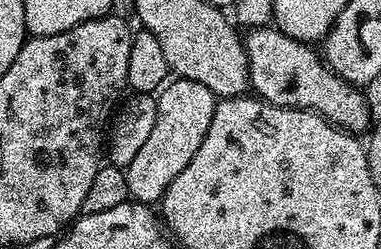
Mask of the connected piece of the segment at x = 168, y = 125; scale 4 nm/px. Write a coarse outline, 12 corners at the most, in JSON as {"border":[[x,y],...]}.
{"border":[[171,79],[125,169],[130,200],[162,202],[197,155],[215,93]]}

